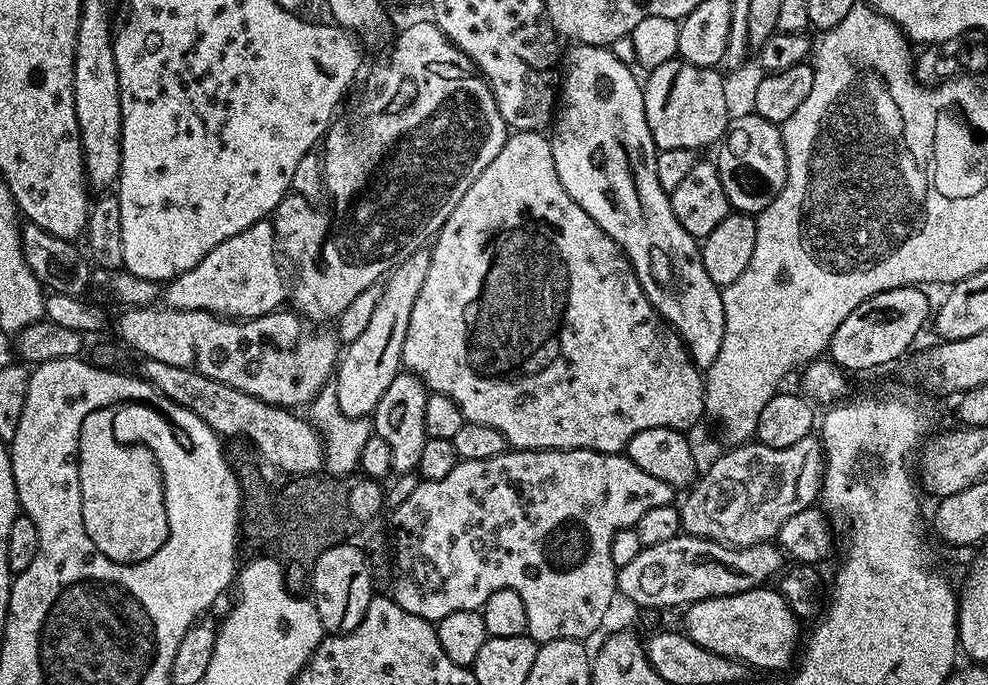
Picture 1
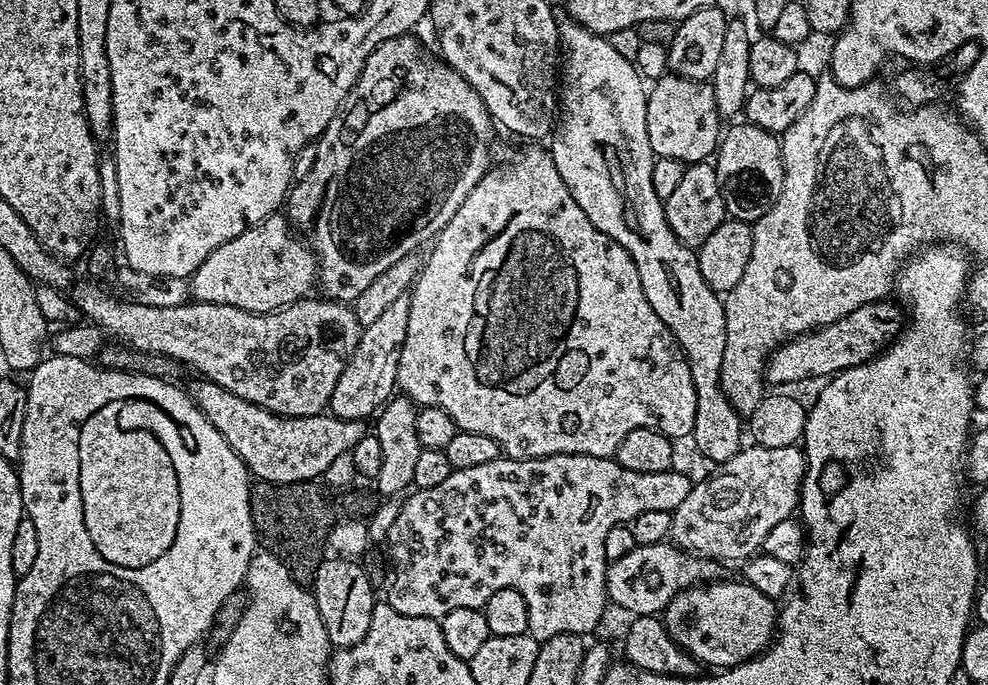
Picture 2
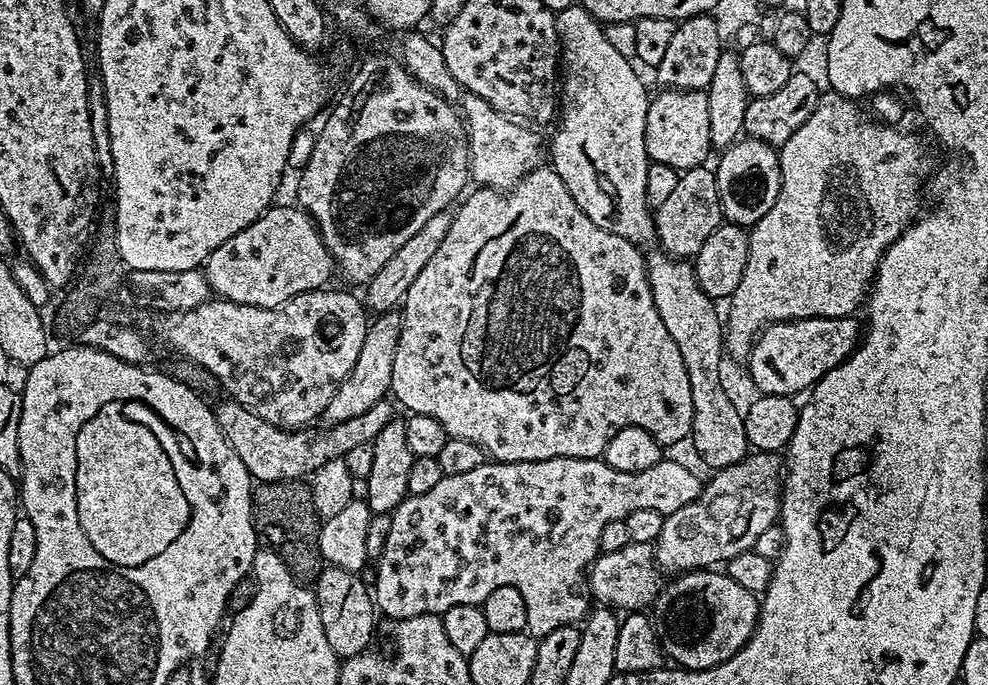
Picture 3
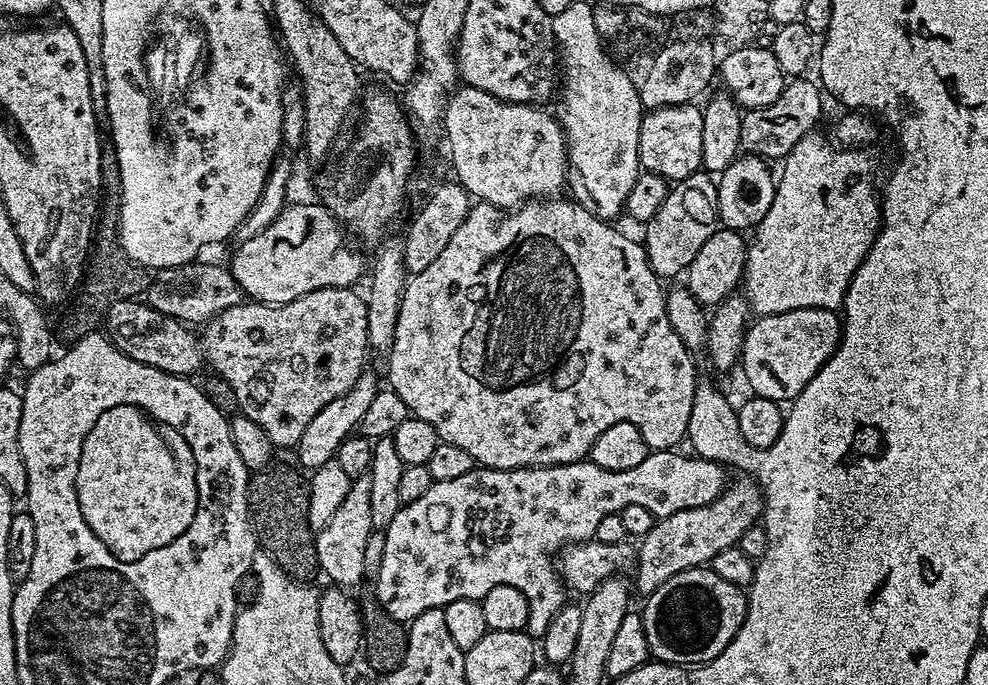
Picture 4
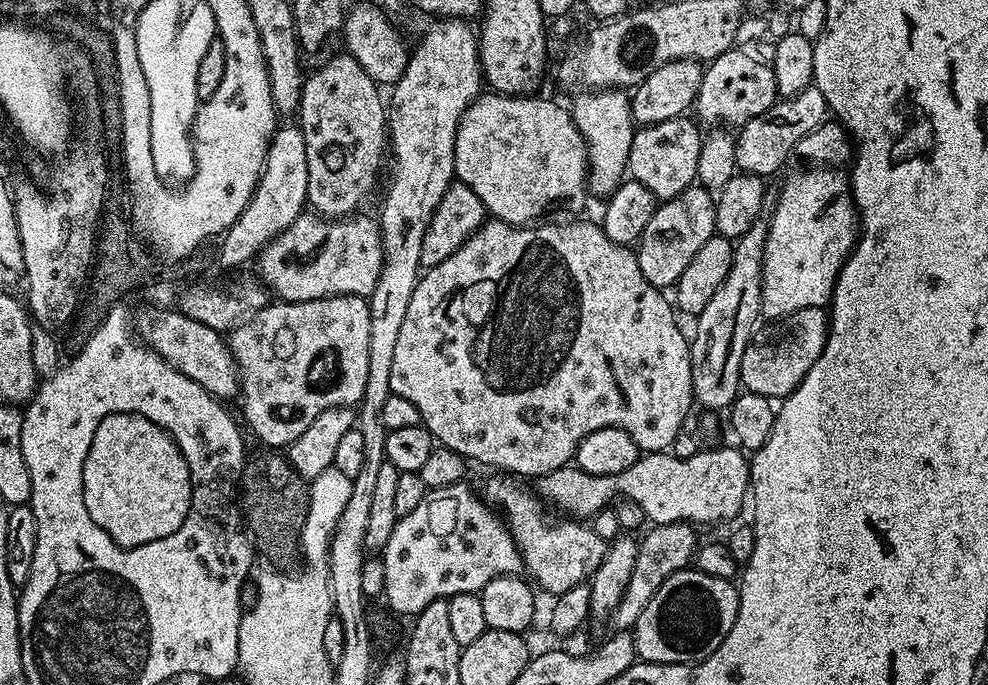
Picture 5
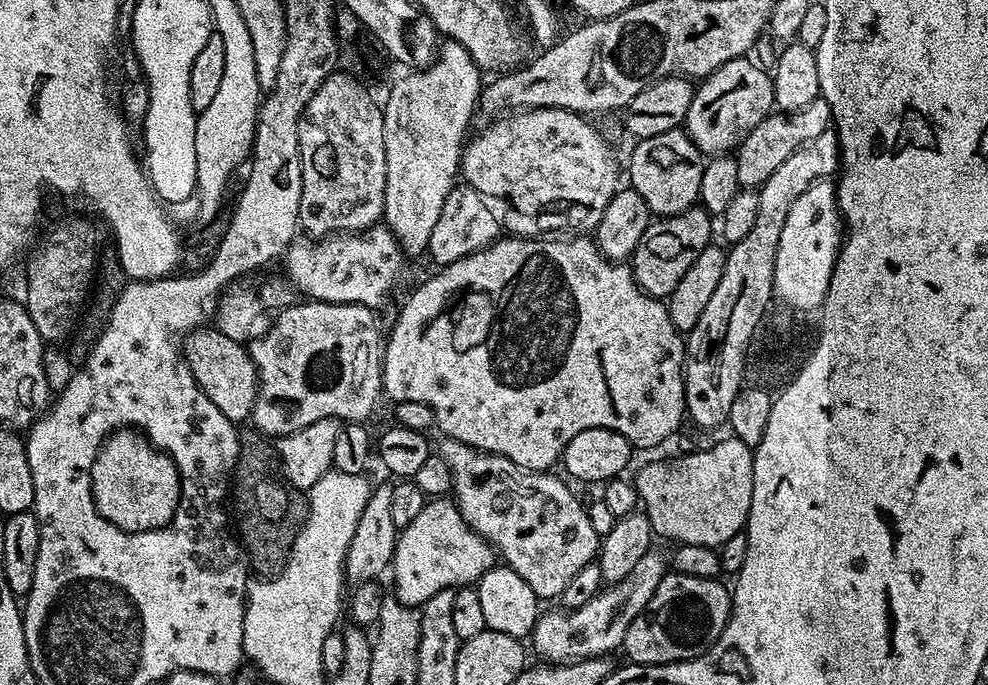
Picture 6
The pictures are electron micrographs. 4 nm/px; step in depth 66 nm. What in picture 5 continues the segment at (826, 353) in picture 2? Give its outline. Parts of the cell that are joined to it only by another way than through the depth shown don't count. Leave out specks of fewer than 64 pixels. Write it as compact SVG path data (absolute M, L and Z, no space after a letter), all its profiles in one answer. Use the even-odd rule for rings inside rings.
M807 307L805 310L792 312L783 324L777 340L754 340L743 352L740 381L745 391L762 394L771 400L784 399L801 384L802 378L809 373L825 350L830 316L824 308Z

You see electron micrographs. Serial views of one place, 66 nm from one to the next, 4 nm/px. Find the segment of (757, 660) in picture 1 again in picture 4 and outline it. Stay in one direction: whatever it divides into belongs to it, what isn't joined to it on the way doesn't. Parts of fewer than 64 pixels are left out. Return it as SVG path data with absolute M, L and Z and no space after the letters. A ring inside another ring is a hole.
M711 567L688 568L674 574L643 601L642 615L651 659L661 664L695 666L708 664L738 634L746 618L748 597L745 589L718 578Z

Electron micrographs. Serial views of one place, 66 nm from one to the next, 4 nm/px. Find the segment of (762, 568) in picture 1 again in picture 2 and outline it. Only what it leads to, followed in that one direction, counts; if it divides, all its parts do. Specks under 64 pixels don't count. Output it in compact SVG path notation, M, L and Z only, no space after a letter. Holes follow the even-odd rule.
M671 542L655 544L654 546L638 546L630 550L623 558L611 561L606 574L606 586L608 598L613 605L617 604L624 612L630 612L633 617L656 616L663 613L664 607L682 590L697 587L701 582L711 582L721 579L721 565L715 560L709 560L703 556L694 556L691 552L676 547Z

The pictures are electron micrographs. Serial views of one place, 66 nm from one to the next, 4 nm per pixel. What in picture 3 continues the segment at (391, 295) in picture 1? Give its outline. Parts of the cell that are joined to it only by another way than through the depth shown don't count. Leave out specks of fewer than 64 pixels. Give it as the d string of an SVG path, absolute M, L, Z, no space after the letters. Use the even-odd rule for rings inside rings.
M399 311L381 312L368 325L368 333L362 342L362 351L358 353L358 362L354 362L354 370L341 384L336 385L334 398L326 406L323 419L328 424L341 424L350 418L358 418L358 414L366 414L374 402L385 399L389 395L394 374L394 350L398 350L400 337Z

